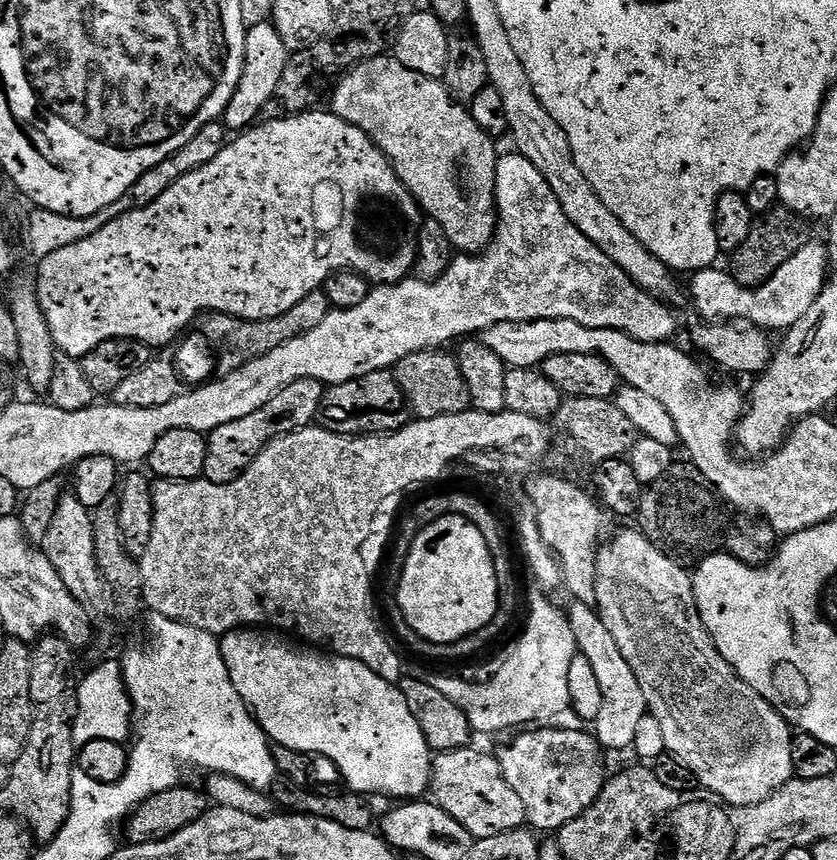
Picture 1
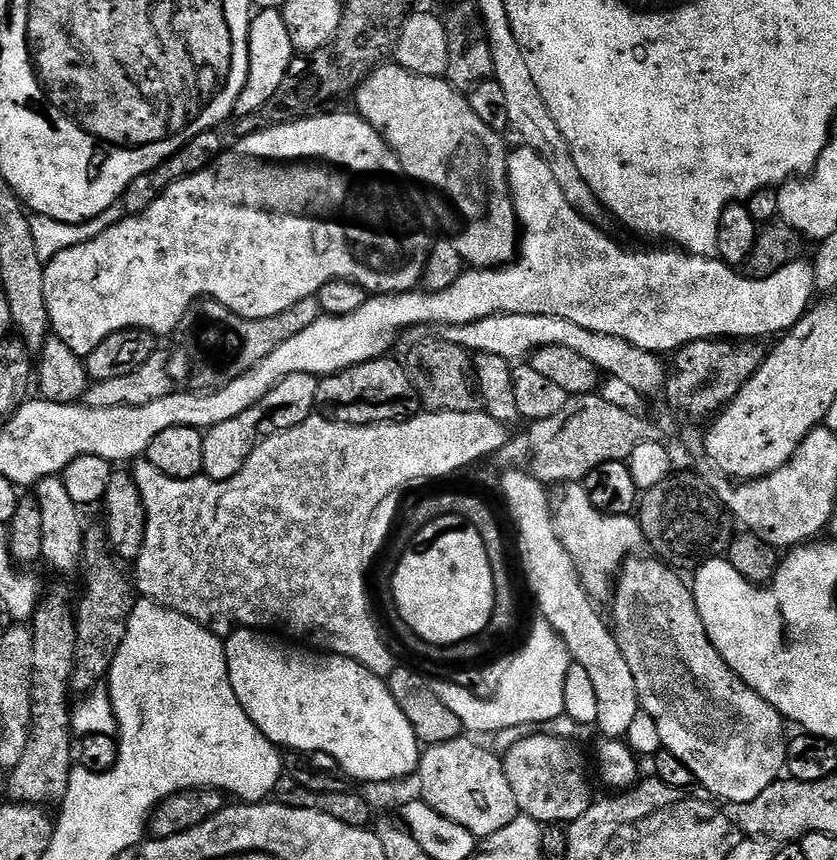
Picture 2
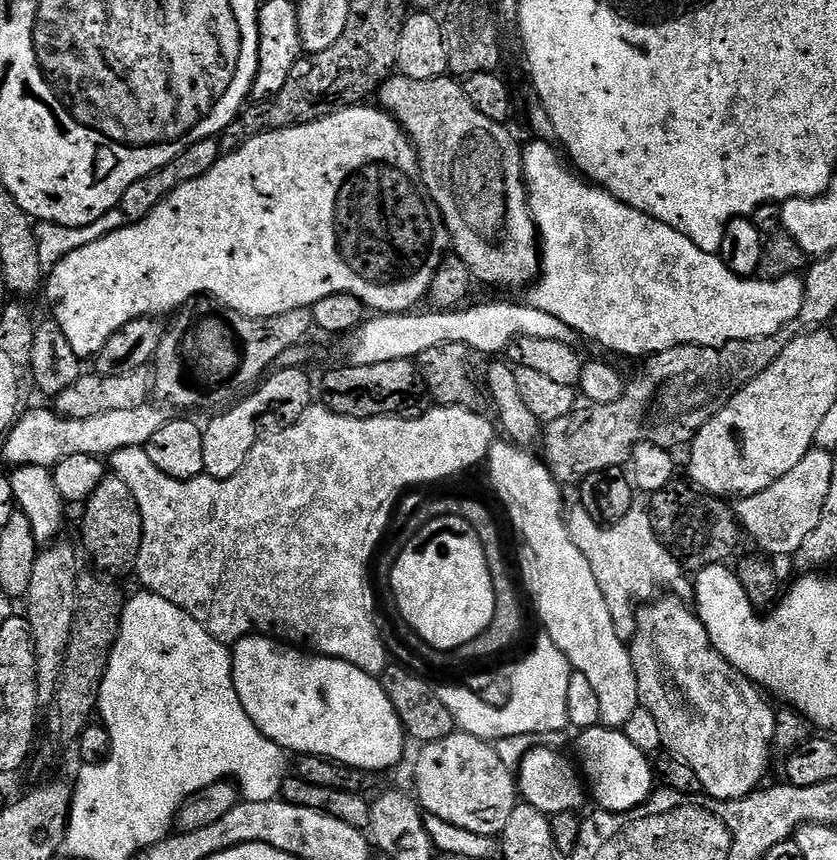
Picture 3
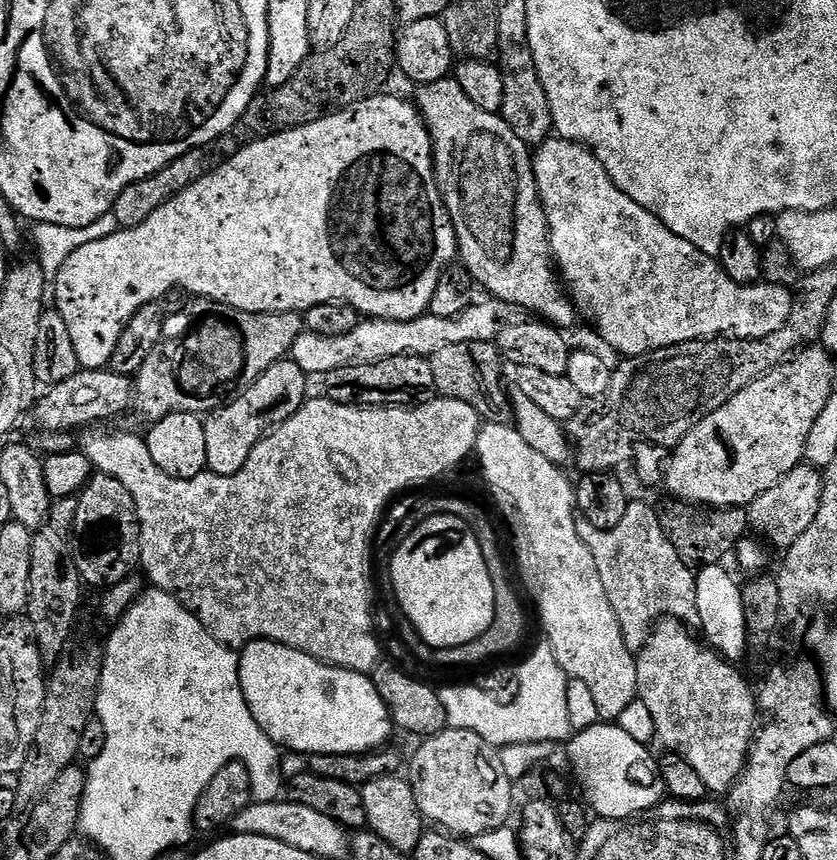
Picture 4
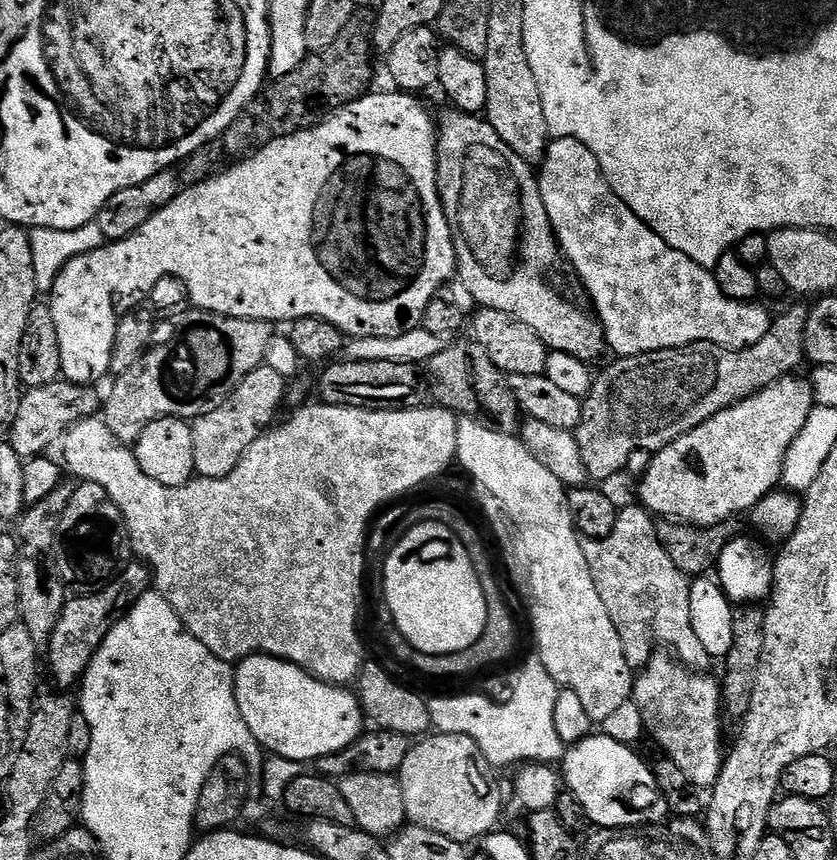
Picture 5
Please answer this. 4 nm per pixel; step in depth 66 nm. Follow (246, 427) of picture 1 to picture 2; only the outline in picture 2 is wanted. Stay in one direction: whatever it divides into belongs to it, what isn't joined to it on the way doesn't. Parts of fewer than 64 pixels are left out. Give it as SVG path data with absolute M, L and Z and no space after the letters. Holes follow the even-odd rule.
M290 374L266 394L250 410L242 410L238 418L230 422L218 422L218 426L204 432L202 442L203 475L210 480L235 480L250 454L268 433L285 432L302 422L306 422L317 411L316 399L320 380L310 374Z

